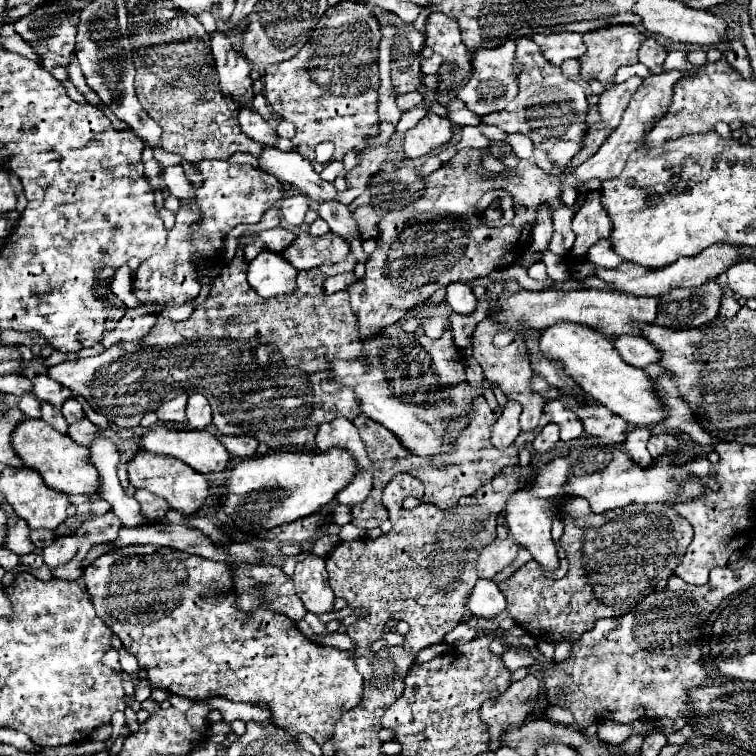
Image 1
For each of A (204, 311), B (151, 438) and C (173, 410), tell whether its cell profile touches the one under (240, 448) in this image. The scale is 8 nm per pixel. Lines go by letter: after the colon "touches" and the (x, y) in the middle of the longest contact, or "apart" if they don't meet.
A: touches (241, 434)
B: touches (223, 446)
C: apart

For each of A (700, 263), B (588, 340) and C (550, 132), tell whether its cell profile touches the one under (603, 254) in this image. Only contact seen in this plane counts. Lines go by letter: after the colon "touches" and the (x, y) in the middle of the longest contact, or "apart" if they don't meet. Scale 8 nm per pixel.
A: touches (608, 267)
B: apart
C: apart

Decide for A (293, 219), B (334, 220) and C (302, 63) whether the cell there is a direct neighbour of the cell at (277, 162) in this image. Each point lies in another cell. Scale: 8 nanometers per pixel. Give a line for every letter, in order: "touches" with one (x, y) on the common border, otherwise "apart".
A: touches (306, 196)
B: touches (325, 200)
C: touches (307, 157)

